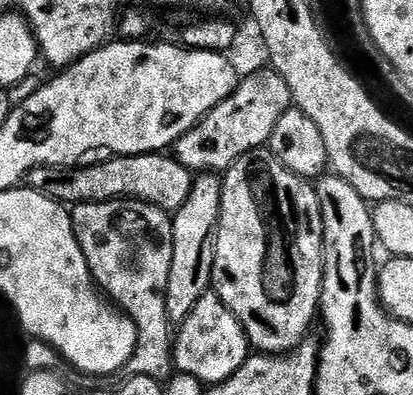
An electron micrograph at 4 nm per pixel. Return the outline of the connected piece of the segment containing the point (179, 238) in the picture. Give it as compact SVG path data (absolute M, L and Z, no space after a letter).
M201 173L194 179L188 201L173 215L172 266L169 267L169 280L164 292L165 308L171 323L183 323L201 296L211 289L214 276L213 236L218 227L221 201L222 180L213 173Z

